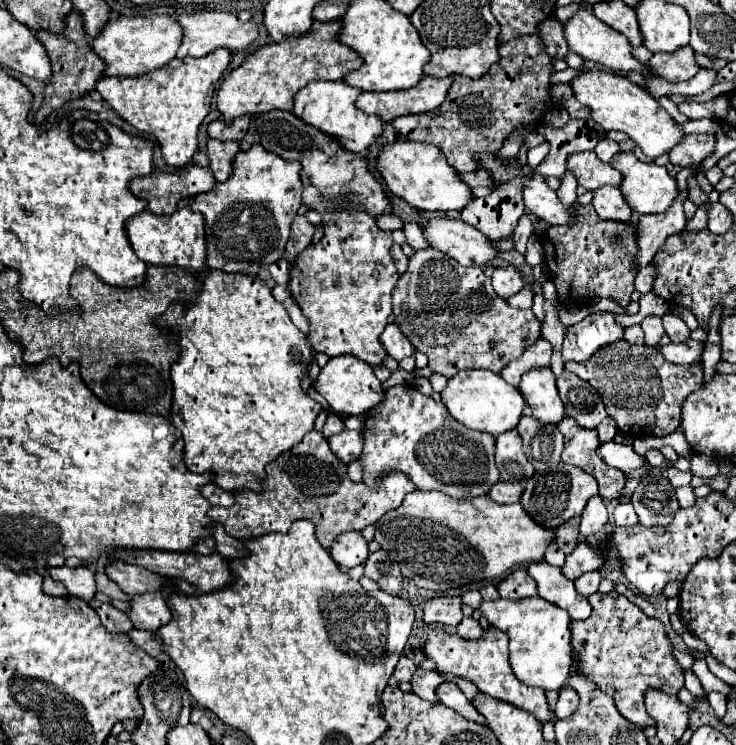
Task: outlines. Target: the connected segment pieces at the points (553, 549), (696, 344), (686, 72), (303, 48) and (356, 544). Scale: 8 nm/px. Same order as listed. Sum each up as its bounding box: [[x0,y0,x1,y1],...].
[[544,541,565,568],[656,341,704,365],[632,47,698,83],[216,21,362,123],[330,533,370,567]]

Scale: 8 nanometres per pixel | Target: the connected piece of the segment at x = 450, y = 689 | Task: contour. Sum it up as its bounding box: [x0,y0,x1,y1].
[436,681,484,723]

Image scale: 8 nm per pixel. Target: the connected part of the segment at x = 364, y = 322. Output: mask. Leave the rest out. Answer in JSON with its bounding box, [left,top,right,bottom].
[290,186,398,365]

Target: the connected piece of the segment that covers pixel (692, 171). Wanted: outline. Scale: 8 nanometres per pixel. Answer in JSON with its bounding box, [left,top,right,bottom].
[636,167,702,267]

